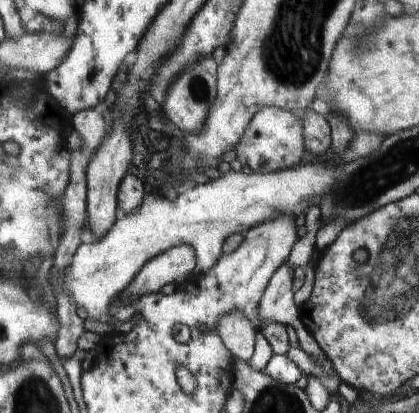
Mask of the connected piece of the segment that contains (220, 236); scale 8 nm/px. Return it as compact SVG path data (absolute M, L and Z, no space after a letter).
M315 162L274 173L228 171L207 184L201 183L169 202L163 194L145 193L141 206L135 211L117 212L117 221L106 236L82 242L74 254L71 266L65 270L63 288L83 308L88 318L104 320L110 304L138 276L139 270L151 258L179 244L189 244L196 252L195 271L209 273L222 256L223 242L233 234L244 234L253 226L271 222L277 216L293 216L319 206L323 194L335 186L335 174L339 164Z

